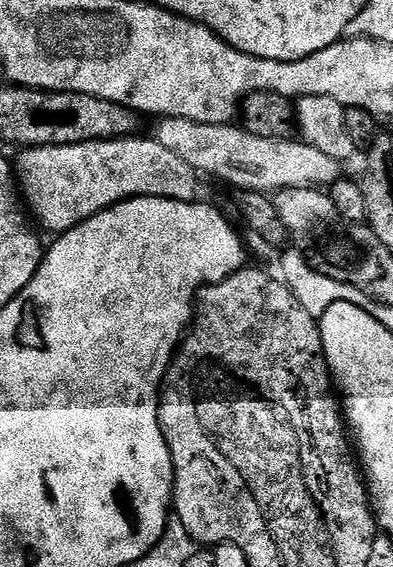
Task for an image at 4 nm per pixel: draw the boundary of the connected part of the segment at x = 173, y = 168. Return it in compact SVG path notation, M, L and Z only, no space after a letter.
M154 138L139 139L98 140L73 146L29 148L20 151L19 164L17 160L17 184L30 215L36 221L39 219L49 231L55 232L54 234L62 234L70 228L76 228L78 224L84 224L97 213L120 204L123 200L136 200L138 196L194 201L200 177L195 169L189 166L189 162L185 162L185 158L177 158L177 154L171 153L170 150L165 150L165 146L158 144Z

